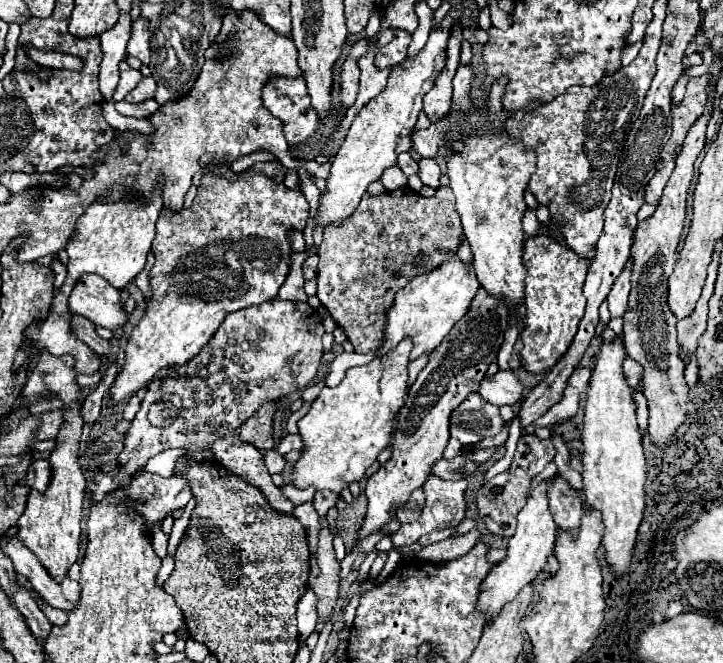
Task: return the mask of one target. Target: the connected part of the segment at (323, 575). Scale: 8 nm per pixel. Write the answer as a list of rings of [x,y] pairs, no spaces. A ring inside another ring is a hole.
[[[322,518],[324,524],[324,540],[320,540],[318,544],[318,566],[320,566],[320,574],[314,580],[314,584],[310,584],[310,588],[314,590],[316,598],[318,598],[318,614],[320,614],[320,622],[318,622],[318,630],[322,630],[322,622],[326,616],[332,614],[332,608],[336,604],[338,598],[338,570],[340,564],[334,558],[334,548],[332,548],[332,540],[334,534],[330,530],[330,524],[326,518]]]

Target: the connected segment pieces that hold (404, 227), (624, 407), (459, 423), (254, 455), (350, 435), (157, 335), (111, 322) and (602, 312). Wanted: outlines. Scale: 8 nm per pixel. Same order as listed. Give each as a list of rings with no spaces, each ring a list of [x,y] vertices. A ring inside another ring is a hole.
[[[440,186],[434,196],[424,198],[410,188],[398,188],[394,192],[382,192],[378,196],[364,194],[362,202],[348,220],[342,220],[338,228],[324,228],[324,240],[318,246],[318,274],[316,296],[328,308],[332,320],[344,330],[356,352],[374,352],[382,344],[382,332],[386,326],[386,308],[394,304],[394,296],[414,276],[426,274],[444,264],[456,254],[462,236],[462,222],[454,208],[454,194],[448,186]]]
[[[616,336],[612,342],[602,342],[594,372],[590,376],[582,430],[582,494],[586,506],[602,514],[602,550],[616,578],[624,576],[632,564],[632,552],[646,508],[646,458],[642,452],[642,436],[636,424],[638,406],[632,398],[632,388],[628,386],[622,372],[622,362],[626,358],[628,356],[626,348],[622,348],[622,336]]]
[[[470,394],[450,416],[450,434],[462,444],[478,444],[484,438],[496,436],[504,428],[498,406]]]
[[[236,432],[218,440],[218,444],[212,446],[212,452],[218,462],[222,462],[228,470],[236,472],[244,482],[250,482],[254,486],[258,484],[258,488],[276,512],[294,512],[294,504],[280,492],[280,488],[274,486],[262,454],[252,444],[240,440]]]
[[[404,340],[388,354],[376,356],[370,364],[350,368],[336,388],[322,388],[306,416],[298,422],[306,450],[294,468],[296,488],[314,486],[340,494],[348,484],[362,480],[366,468],[392,442],[394,416],[408,394],[406,368],[410,350],[410,340]]]
[[[205,154],[205,158],[201,160],[204,176],[200,188],[197,188],[192,208],[182,210],[178,214],[162,210],[162,216],[158,218],[156,238],[152,242],[156,264],[150,272],[150,284],[154,294],[152,300],[146,304],[144,318],[134,328],[128,340],[122,372],[118,374],[110,390],[112,404],[118,404],[126,400],[134,390],[144,388],[160,368],[172,364],[186,364],[190,358],[194,358],[220,328],[222,318],[226,318],[226,314],[254,304],[276,300],[278,290],[290,272],[290,258],[294,250],[288,232],[302,232],[306,226],[310,206],[304,194],[300,190],[290,190],[284,184],[274,182],[266,174],[248,174],[235,180],[218,176],[214,174],[214,167],[225,166],[230,169],[231,162],[211,162],[212,157],[211,154]]]
[[[96,274],[82,276],[74,286],[70,294],[70,310],[108,330],[116,330],[128,322],[120,292]]]
[[[604,300],[599,308],[599,320],[598,328],[596,328],[596,338],[602,338],[602,332],[606,330],[606,324],[608,324],[608,320],[610,320],[610,314],[608,314],[607,300]]]

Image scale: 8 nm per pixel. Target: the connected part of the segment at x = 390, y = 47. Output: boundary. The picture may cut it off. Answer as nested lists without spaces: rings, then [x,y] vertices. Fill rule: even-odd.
[[[394,30],[394,40],[386,46],[382,46],[378,52],[376,52],[376,60],[374,60],[374,66],[384,70],[384,68],[390,68],[394,64],[400,64],[404,58],[406,58],[406,50],[410,46],[410,40],[412,40],[412,34],[406,32],[406,30]]]

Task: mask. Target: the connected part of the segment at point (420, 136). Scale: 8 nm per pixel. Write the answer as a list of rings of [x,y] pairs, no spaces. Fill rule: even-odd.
[[[442,118],[436,124],[430,124],[428,130],[416,130],[412,134],[412,144],[414,150],[422,156],[422,158],[434,158],[438,154],[440,148],[446,146],[444,142],[444,134],[450,130],[450,120]]]

